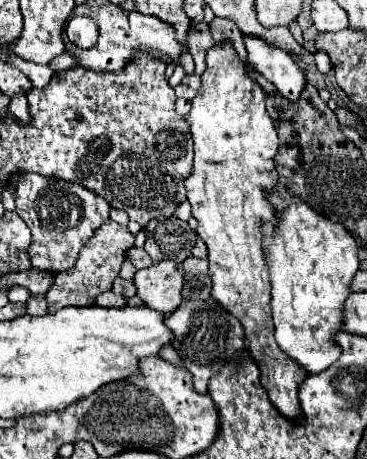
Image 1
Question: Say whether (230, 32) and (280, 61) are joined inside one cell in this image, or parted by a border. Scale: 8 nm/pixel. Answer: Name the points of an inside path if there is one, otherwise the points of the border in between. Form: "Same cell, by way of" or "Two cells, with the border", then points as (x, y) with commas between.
Two cells, with the border (244, 36), (245, 47), (248, 53), (248, 57), (246, 58), (246, 60)

